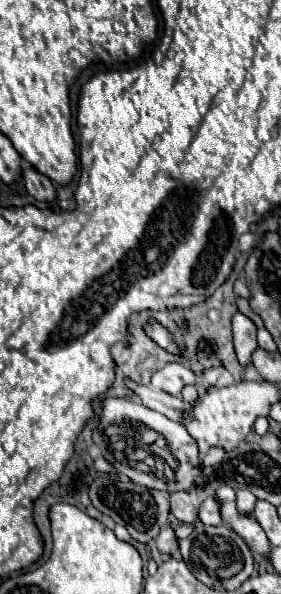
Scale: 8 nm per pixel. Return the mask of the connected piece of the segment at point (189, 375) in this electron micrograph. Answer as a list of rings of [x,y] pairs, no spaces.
[[[168,363],[152,375],[152,387],[170,395],[180,395],[186,385],[196,385],[196,375],[180,363]]]

